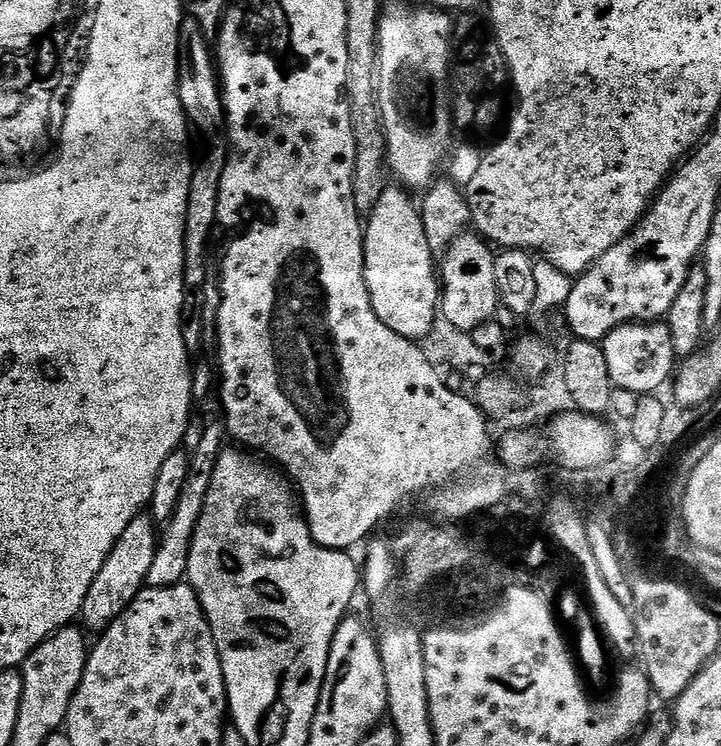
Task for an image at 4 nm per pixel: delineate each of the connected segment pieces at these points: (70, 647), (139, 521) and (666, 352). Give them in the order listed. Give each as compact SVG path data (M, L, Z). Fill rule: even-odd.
M76 626L59 628L47 640L42 641L22 665L24 689L20 703L21 713L36 712L37 718L48 730L59 729L68 719L70 702L82 682L89 651L89 641L84 641L83 634Z
M143 512L131 520L130 525L123 530L121 538L118 538L118 542L107 556L106 562L102 564L98 577L90 584L80 620L94 632L104 631L111 625L114 618L128 608L130 602L147 583L158 543L158 526L156 528L153 518L148 515L149 513Z
M664 322L623 324L605 338L602 347L611 383L627 392L655 394L673 379L678 368L671 330Z

